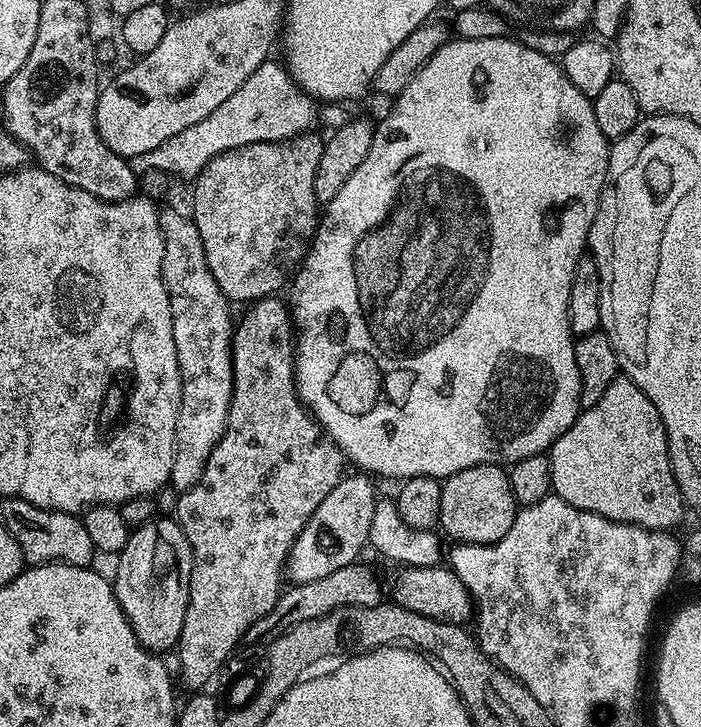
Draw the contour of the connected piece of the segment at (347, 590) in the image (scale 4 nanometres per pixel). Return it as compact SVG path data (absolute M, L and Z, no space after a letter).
M357 562L350 566L342 566L342 570L334 570L334 574L326 574L326 578L314 578L314 582L302 582L285 587L280 593L278 602L270 614L258 618L250 630L246 630L243 643L256 646L263 642L276 640L286 634L298 622L310 622L314 618L322 618L339 608L369 608L381 603L386 592L380 589L380 580L372 568L367 568L364 562Z

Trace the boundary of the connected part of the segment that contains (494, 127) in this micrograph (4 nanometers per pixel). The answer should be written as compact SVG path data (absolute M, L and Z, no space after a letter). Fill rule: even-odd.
M503 36L502 38L474 38L473 40L449 39L430 59L414 74L414 78L395 97L392 113L381 124L375 125L372 133L370 154L366 154L366 162L346 178L346 186L334 194L334 198L326 205L322 222L316 225L316 235L310 241L308 253L300 261L300 267L291 281L292 300L290 311L296 334L296 393L299 394L304 407L323 428L324 433L338 445L341 452L349 461L356 463L355 467L361 472L373 474L375 477L389 476L395 482L409 480L412 476L434 476L443 478L458 474L458 470L470 470L470 466L479 464L498 464L510 466L522 458L530 458L547 453L552 444L576 421L582 409L580 406L580 375L578 362L574 362L576 340L568 321L568 303L574 270L581 256L585 255L588 247L588 231L594 222L594 214L598 210L600 195L604 192L604 184L608 178L609 140L598 127L598 118L594 118L592 100L566 78L563 67L553 57L538 54L538 50L530 50L530 46L520 43L519 39Z

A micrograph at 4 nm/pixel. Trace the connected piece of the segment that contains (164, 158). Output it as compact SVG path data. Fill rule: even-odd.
M269 58L262 66L214 114L202 118L202 122L194 122L194 126L186 126L182 134L174 134L174 138L166 138L162 146L154 146L154 150L146 150L146 154L131 157L130 163L134 174L141 176L144 170L157 169L168 172L172 178L181 176L187 182L195 181L196 175L204 171L204 167L218 154L229 152L242 146L250 146L258 142L274 142L290 140L309 131L308 128L316 120L316 108L313 97L307 96L292 81L283 63Z

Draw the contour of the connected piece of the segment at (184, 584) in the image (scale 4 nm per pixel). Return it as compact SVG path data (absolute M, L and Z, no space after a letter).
M153 518L129 535L126 546L118 554L114 587L118 606L130 622L138 642L150 652L164 654L167 648L175 649L180 642L182 622L186 622L188 609L188 587L192 573L192 551L186 534L182 534L179 524L172 518Z

